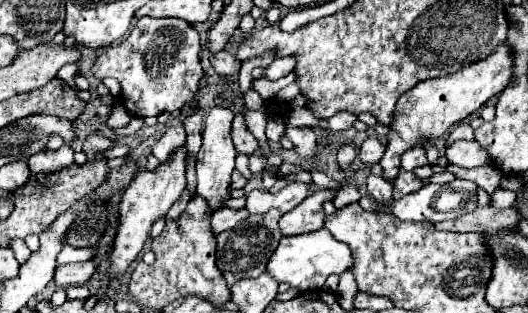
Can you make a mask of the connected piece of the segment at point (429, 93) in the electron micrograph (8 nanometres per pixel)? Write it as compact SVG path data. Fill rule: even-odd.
M504 42L486 60L470 64L470 66L462 68L460 72L444 76L444 78L424 80L424 82L420 82L420 86L408 90L408 94L402 94L396 102L396 114L390 124L386 152L380 160L380 166L384 168L388 180L394 180L398 176L400 156L408 148L418 146L422 140L442 138L454 124L458 124L464 118L468 118L470 114L478 112L492 96L500 94L508 86L510 74L512 74L512 54Z

